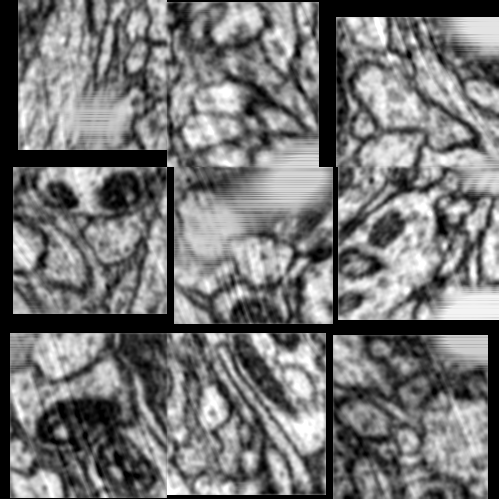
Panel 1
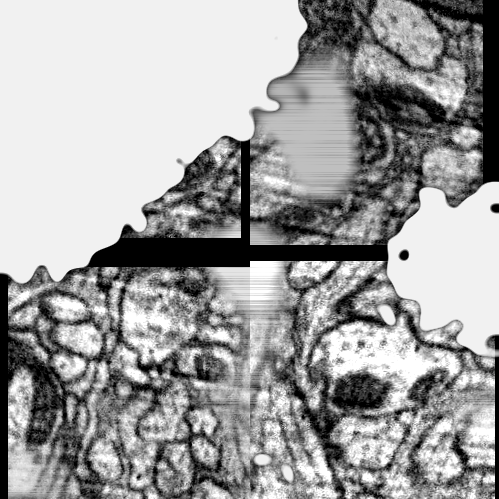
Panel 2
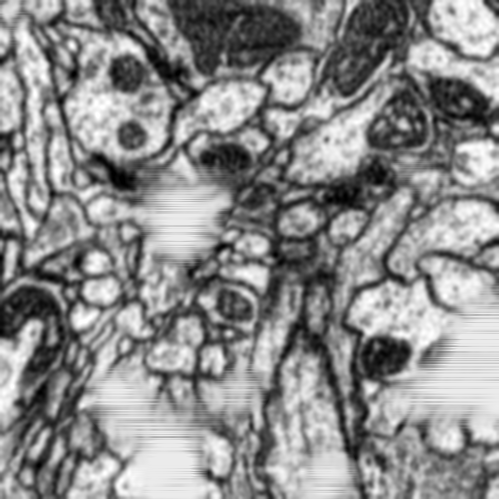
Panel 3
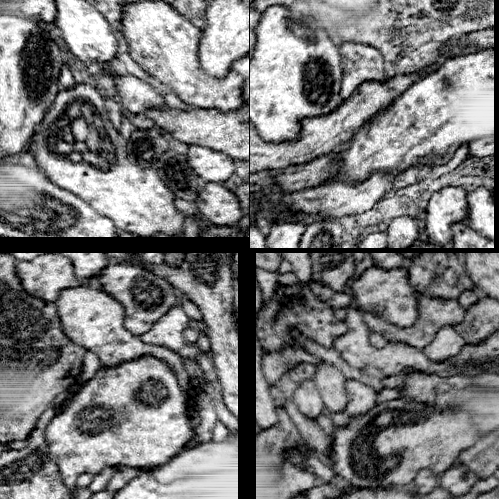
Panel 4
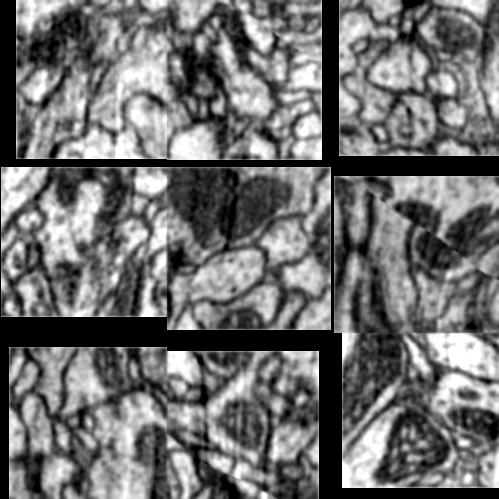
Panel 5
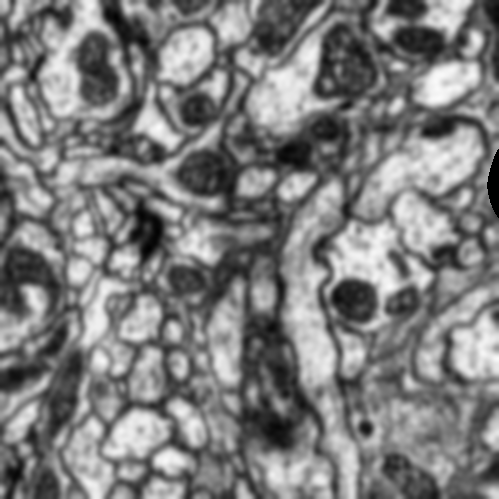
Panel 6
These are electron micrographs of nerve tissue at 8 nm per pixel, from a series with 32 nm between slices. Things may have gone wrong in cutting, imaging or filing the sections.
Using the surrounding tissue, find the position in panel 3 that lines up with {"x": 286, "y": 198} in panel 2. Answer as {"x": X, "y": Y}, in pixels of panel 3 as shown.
{"x": 338, "y": 169}

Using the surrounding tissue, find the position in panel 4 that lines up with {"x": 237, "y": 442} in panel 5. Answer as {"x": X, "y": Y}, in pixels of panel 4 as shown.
{"x": 224, "y": 269}

